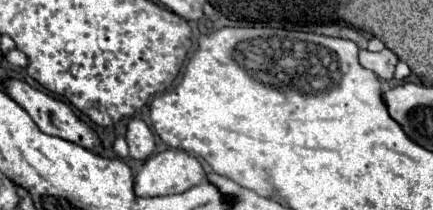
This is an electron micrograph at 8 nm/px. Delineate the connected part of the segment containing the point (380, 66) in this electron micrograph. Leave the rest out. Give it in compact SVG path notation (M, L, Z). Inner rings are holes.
M382 49L378 53L360 51L360 65L370 71L376 71L376 75L380 75L380 79L384 81L390 81L394 77L396 63L398 63L398 57L390 49Z

